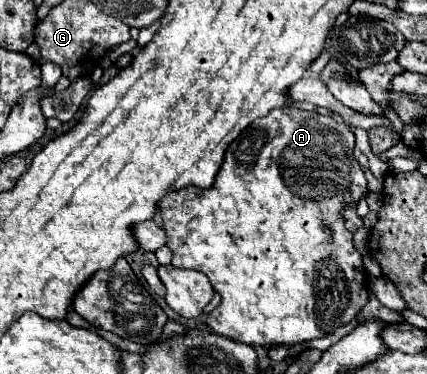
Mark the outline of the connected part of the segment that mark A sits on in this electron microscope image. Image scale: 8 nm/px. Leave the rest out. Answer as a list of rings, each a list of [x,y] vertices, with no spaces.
[[[282,106],[274,108],[270,112],[270,118],[260,118],[254,124],[250,124],[226,150],[226,160],[216,176],[216,182],[212,188],[204,190],[198,186],[188,186],[182,190],[174,190],[168,194],[168,198],[158,202],[158,210],[162,214],[162,226],[166,230],[166,246],[174,252],[172,256],[172,266],[178,266],[182,270],[198,270],[210,278],[210,284],[214,290],[222,296],[220,308],[216,308],[210,314],[208,326],[226,338],[232,338],[236,342],[244,342],[250,346],[262,346],[270,348],[272,344],[302,344],[306,340],[314,338],[324,338],[332,334],[336,328],[352,322],[356,314],[368,304],[368,292],[366,292],[366,280],[364,280],[364,264],[362,256],[352,244],[352,234],[344,228],[344,216],[342,210],[346,206],[354,206],[360,202],[360,198],[366,192],[366,178],[364,172],[354,158],[354,134],[348,130],[346,124],[332,122],[318,114],[316,110],[306,112],[298,110],[296,106]]]

